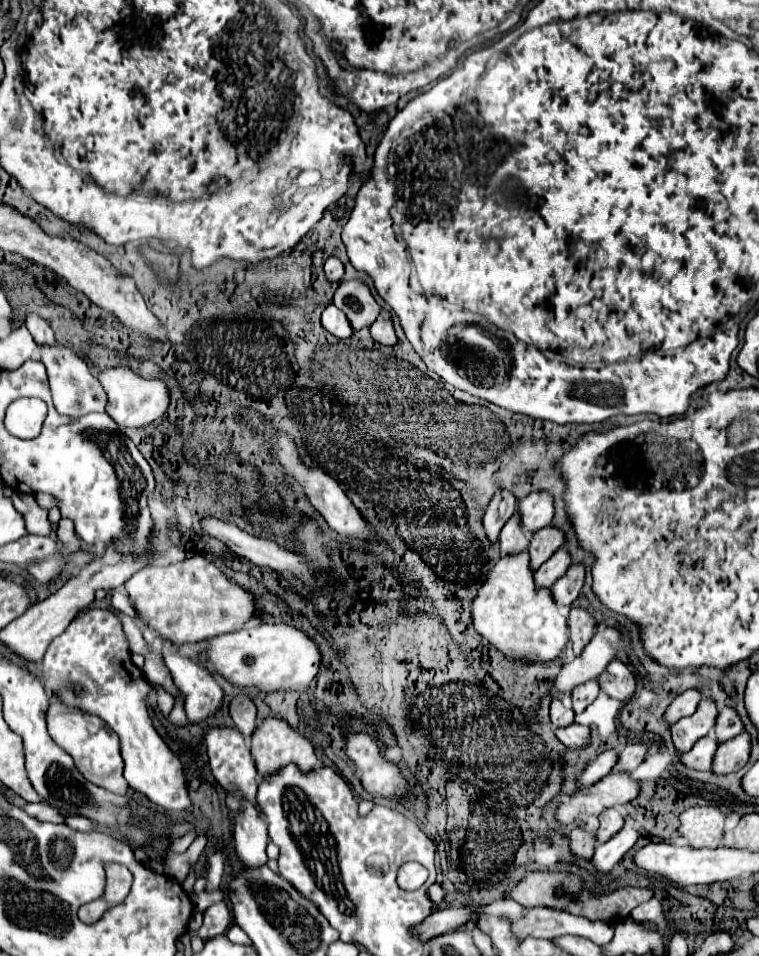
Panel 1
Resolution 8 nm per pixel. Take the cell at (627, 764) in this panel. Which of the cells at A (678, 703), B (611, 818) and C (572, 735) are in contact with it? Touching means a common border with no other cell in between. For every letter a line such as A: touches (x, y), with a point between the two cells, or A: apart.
A: apart
B: apart
C: apart

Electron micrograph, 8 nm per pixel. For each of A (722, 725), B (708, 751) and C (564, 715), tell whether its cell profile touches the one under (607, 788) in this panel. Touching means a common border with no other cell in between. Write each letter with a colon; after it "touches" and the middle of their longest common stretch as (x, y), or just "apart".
A: apart
B: apart
C: apart

